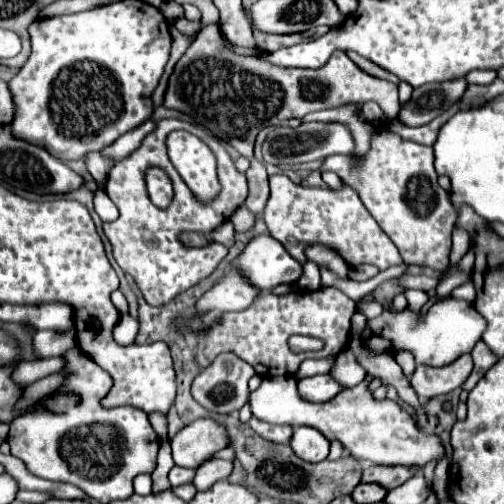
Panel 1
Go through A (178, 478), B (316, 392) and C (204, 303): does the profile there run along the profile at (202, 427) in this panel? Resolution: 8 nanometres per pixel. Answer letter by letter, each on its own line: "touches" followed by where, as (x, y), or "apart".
A: touches (185, 467)
B: apart
C: apart

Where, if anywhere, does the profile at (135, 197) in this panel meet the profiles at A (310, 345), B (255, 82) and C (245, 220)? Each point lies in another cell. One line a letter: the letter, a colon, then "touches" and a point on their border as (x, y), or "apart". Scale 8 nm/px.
A: apart
B: touches (210, 132)
C: touches (236, 210)

